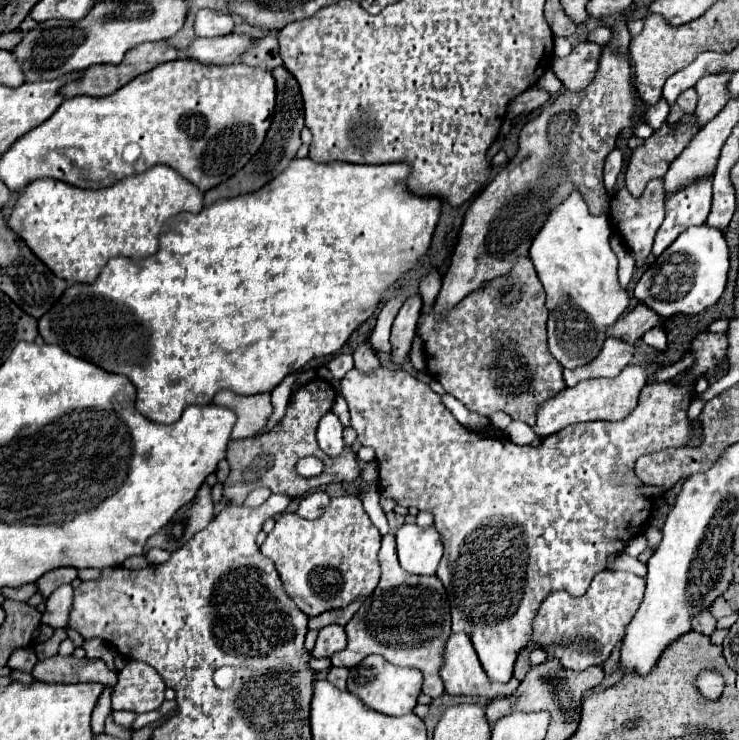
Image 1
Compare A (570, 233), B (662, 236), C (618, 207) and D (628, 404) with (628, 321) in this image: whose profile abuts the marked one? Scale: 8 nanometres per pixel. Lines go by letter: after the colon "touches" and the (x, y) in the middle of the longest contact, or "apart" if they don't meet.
A: touches (612, 323)
B: apart
C: apart
D: apart

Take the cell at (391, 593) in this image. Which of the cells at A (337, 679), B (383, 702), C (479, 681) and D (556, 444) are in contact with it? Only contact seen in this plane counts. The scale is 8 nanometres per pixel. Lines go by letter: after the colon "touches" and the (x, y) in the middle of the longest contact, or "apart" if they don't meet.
A: touches (341, 666)
B: touches (396, 665)
C: touches (441, 661)
D: touches (447, 598)

